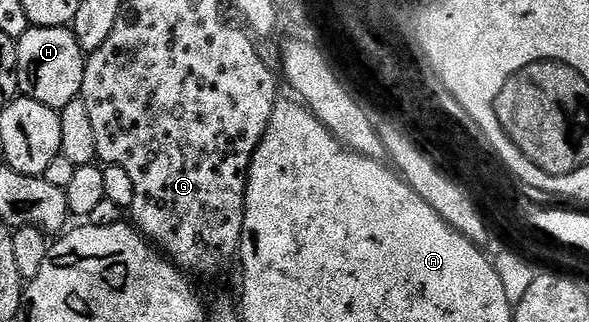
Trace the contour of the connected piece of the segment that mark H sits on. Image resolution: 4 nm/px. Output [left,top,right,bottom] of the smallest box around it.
[16,26,86,110]

